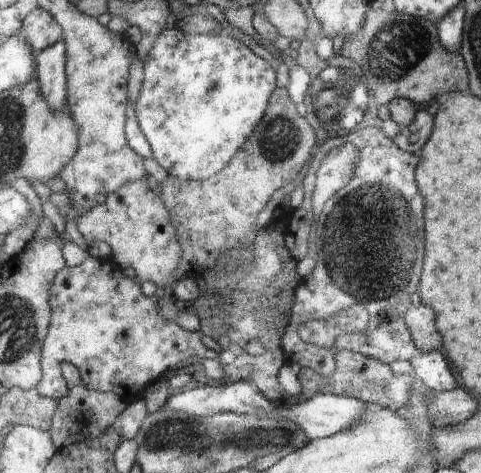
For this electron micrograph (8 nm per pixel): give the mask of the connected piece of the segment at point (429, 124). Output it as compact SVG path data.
M420 107L411 124L401 128L401 134L395 137L399 148L408 153L421 152L430 140L433 130L433 116L427 112L427 107Z

